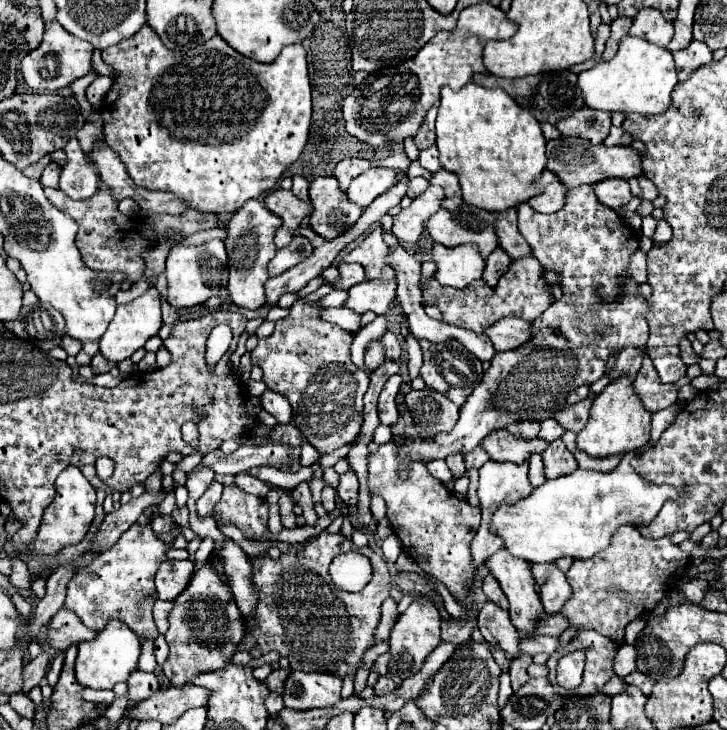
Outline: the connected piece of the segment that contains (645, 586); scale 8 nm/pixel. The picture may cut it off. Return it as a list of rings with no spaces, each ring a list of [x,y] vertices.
[[[622,526],[612,544],[588,560],[574,560],[566,578],[574,590],[572,598],[564,604],[562,616],[570,628],[578,632],[596,630],[614,642],[624,640],[624,628],[646,612],[652,612],[658,602],[678,586],[678,570],[689,561],[689,554],[670,542],[670,536],[660,540],[644,538],[636,528]]]

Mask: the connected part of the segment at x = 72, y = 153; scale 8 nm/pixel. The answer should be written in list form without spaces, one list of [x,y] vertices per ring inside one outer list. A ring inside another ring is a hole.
[[[68,140],[64,146],[66,164],[60,174],[60,190],[66,192],[72,200],[86,200],[98,192],[98,174],[94,166],[86,160],[86,154],[80,148],[80,142]]]

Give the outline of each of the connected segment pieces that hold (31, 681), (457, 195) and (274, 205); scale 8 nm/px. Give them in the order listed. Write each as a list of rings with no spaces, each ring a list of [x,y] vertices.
[[[44,646],[42,652],[24,666],[24,690],[22,690],[24,694],[28,694],[32,686],[38,686],[40,684],[40,680],[46,674],[46,668],[48,668],[50,660],[52,660],[52,656],[50,656],[48,648]]]
[[[440,168],[438,172],[432,174],[430,184],[436,184],[436,186],[444,188],[446,198],[452,198],[452,210],[462,204],[462,192],[460,192],[460,182],[458,182],[458,176],[456,174]]]
[[[272,190],[266,198],[264,204],[268,210],[272,210],[274,214],[278,214],[282,218],[282,226],[278,228],[276,236],[274,236],[274,244],[278,248],[290,244],[294,232],[298,230],[300,222],[304,216],[310,216],[312,212],[312,204],[310,202],[302,202],[300,198],[296,198],[292,194],[292,190]]]

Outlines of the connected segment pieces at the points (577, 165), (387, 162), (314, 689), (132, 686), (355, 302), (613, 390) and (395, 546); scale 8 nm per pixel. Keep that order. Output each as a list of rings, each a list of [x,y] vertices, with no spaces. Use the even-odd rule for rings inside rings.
[[[570,136],[570,148],[568,154],[562,146],[558,146],[558,142],[548,142],[548,164],[546,168],[550,172],[554,172],[558,176],[558,180],[562,180],[562,184],[566,184],[566,188],[576,188],[582,184],[596,184],[604,178],[634,178],[642,174],[642,166],[640,166],[640,154],[632,148],[618,148],[618,146],[604,146],[604,144],[590,144],[582,138]]]
[[[394,154],[394,156],[390,156],[390,158],[378,160],[376,164],[380,164],[380,166],[388,166],[388,168],[394,168],[394,170],[398,170],[398,172],[406,172],[408,166],[410,166],[410,160],[408,160],[406,154]]]
[[[290,672],[284,682],[284,708],[290,710],[314,710],[340,702],[342,680],[330,674],[318,672]]]
[[[132,672],[128,678],[128,708],[144,698],[150,698],[160,688],[156,672]]]
[[[396,278],[394,280],[366,280],[348,290],[346,306],[358,314],[364,314],[366,310],[372,310],[376,314],[386,314],[390,308],[390,302],[394,302],[396,298],[396,286],[398,286]]]
[[[620,378],[608,384],[594,398],[588,424],[576,438],[576,448],[592,458],[610,458],[628,450],[638,450],[650,440],[650,418],[652,414],[642,406],[640,398],[632,390],[632,384],[626,378]]]
[[[392,534],[392,536],[388,536],[388,538],[382,542],[382,552],[384,552],[384,558],[386,558],[388,562],[396,562],[396,558],[398,558],[400,552],[402,552],[402,542]]]

